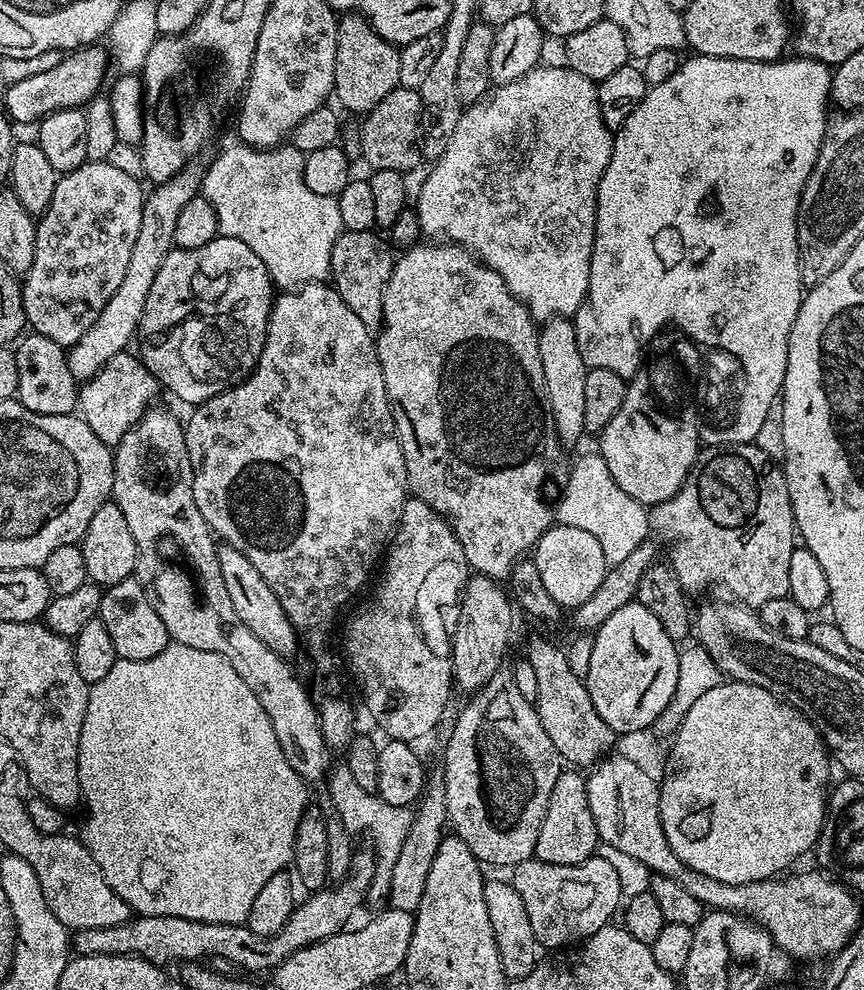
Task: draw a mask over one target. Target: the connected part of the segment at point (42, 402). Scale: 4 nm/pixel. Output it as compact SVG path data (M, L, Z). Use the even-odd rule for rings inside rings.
M35 334L21 335L14 351L18 362L18 390L15 399L34 414L73 415L78 408L78 382L68 365L67 351L60 348L58 342L50 342L50 338Z

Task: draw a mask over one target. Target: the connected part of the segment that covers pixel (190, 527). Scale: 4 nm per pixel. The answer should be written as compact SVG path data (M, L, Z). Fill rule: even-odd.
M149 407L142 419L115 445L113 464L115 466L112 495L118 510L126 517L130 534L134 534L136 547L135 579L145 586L151 586L156 577L156 543L160 536L173 536L181 544L183 555L200 564L204 575L204 588L212 608L228 604L230 594L224 592L222 569L218 567L217 537L208 527L202 510L194 502L193 467L190 466L189 451L186 449L184 424L176 421L164 408Z

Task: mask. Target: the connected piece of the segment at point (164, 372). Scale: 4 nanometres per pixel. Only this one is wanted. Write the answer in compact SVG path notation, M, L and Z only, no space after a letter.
M217 235L211 245L206 248L178 248L173 247L172 251L164 257L162 266L158 270L158 275L154 278L154 286L150 286L150 294L146 294L146 306L142 310L142 318L138 329L138 344L140 340L140 349L138 355L154 374L154 378L159 382L161 389L166 393L173 392L182 403L187 406L195 406L222 394L228 388L235 388L247 378L249 374L256 369L258 358L262 354L262 346L266 342L266 330L268 329L268 319L272 313L272 302L274 299L274 285L266 266L262 266L262 258L246 246L246 242L238 242L238 238Z

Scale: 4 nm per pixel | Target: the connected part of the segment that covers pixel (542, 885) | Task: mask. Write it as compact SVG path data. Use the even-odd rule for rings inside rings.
M597 855L581 864L547 864L533 858L511 869L510 883L526 906L537 945L552 948L548 950L589 940L598 930L609 927L608 919L615 912L617 915L622 904L617 873Z

